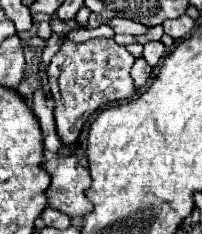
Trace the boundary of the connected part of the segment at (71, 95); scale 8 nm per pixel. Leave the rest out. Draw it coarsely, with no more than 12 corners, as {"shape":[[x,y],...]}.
{"shape":[[113,38],[63,42],[47,66],[63,144],[135,94]]}

